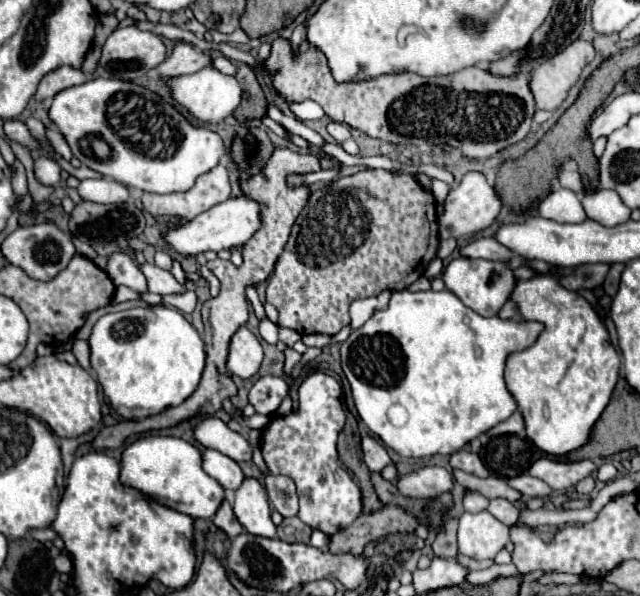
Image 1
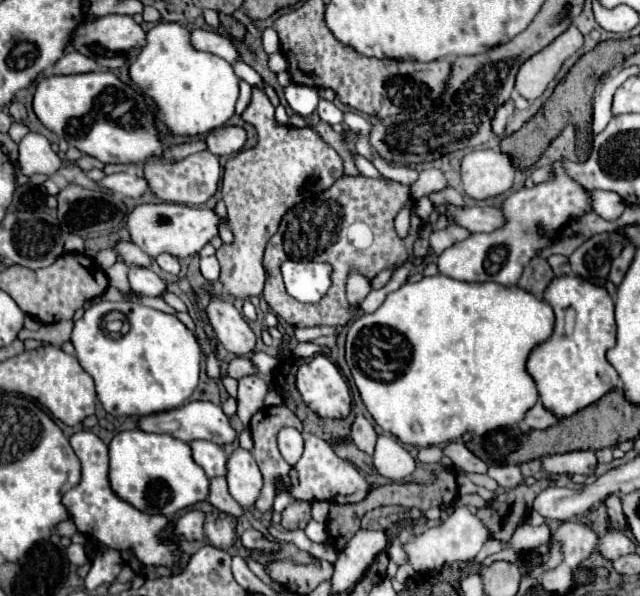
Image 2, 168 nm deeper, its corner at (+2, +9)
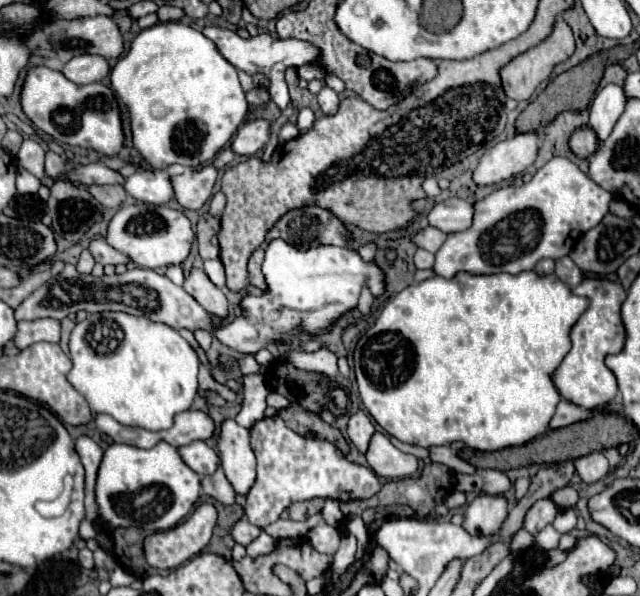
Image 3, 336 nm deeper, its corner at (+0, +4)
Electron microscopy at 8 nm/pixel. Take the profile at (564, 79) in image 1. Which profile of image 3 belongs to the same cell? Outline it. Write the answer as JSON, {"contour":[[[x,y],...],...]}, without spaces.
{"contour":[[[558,17],[558,25],[554,27],[554,33],[546,41],[542,41],[542,45],[528,49],[526,53],[522,53],[522,57],[516,57],[514,61],[510,61],[510,65],[506,65],[506,69],[502,69],[502,85],[506,89],[506,95],[516,101],[528,101],[534,95],[536,87],[550,77],[552,69],[574,55],[574,49],[576,49],[576,41],[572,29],[562,17]]]}

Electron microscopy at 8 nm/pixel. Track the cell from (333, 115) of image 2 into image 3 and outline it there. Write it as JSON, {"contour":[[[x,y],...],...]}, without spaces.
{"contour":[[[324,87],[318,93],[318,105],[320,105],[320,109],[322,109],[324,115],[336,115],[340,99],[338,99],[338,95],[330,87]]]}

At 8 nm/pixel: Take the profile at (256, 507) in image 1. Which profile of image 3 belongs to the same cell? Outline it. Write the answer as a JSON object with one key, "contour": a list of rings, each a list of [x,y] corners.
{"contour":[[[226,419],[218,433],[218,449],[226,479],[238,495],[248,495],[256,483],[256,457],[250,447],[250,429]]]}

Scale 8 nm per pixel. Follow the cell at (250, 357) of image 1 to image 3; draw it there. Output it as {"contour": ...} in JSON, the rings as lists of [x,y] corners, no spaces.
{"contour":[[[192,269],[184,281],[186,293],[190,293],[210,315],[220,321],[228,319],[228,301],[226,295],[208,279],[202,269]]]}

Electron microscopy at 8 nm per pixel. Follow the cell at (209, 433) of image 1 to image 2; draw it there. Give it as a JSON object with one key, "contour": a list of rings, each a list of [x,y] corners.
{"contour":[[[188,402],[182,408],[170,410],[170,412],[162,412],[162,414],[152,414],[152,416],[144,416],[138,420],[138,428],[142,432],[156,432],[156,434],[170,434],[186,444],[190,444],[192,440],[210,440],[218,446],[222,444],[230,444],[236,438],[236,432],[232,430],[226,414],[222,412],[220,406],[212,404],[212,402]]]}

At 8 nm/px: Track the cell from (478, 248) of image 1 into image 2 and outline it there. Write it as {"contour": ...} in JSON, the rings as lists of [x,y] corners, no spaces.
{"contour":[[[450,224],[442,230],[434,230],[430,234],[430,248],[432,248],[432,256],[440,256],[448,246],[452,246],[454,242],[460,242],[464,238],[468,238],[470,232],[466,228],[460,228],[456,224]]]}

